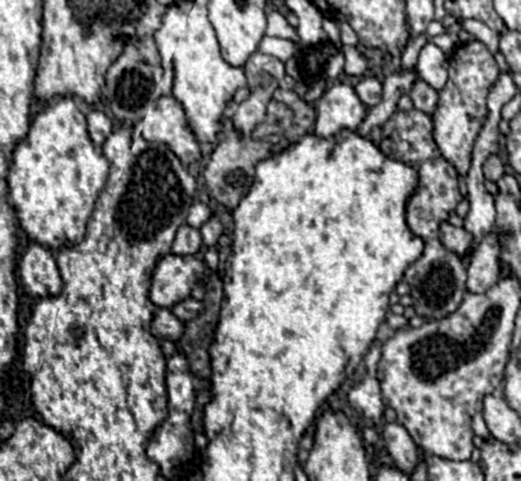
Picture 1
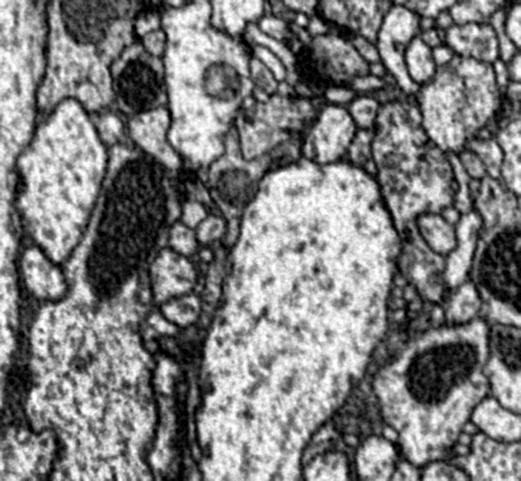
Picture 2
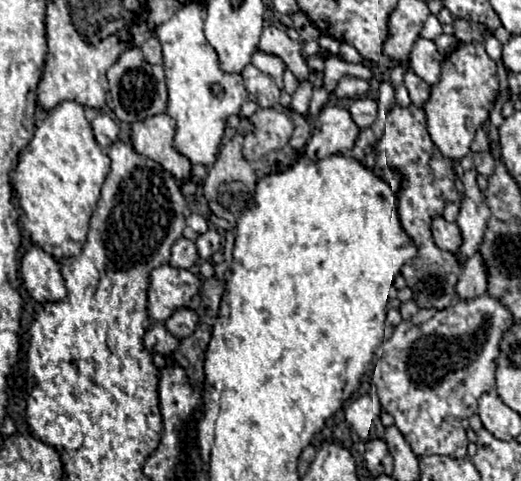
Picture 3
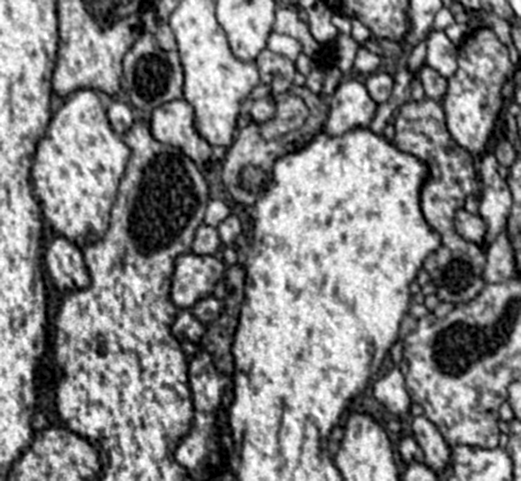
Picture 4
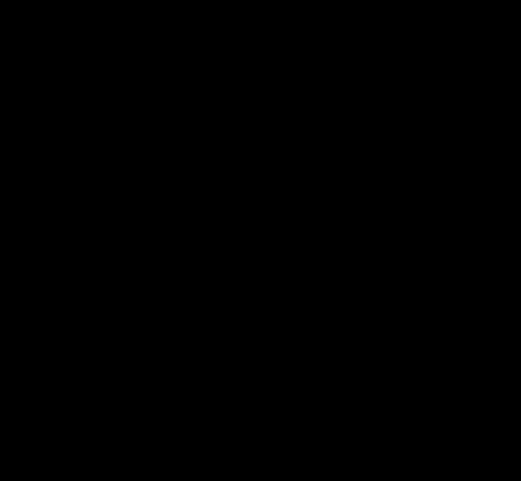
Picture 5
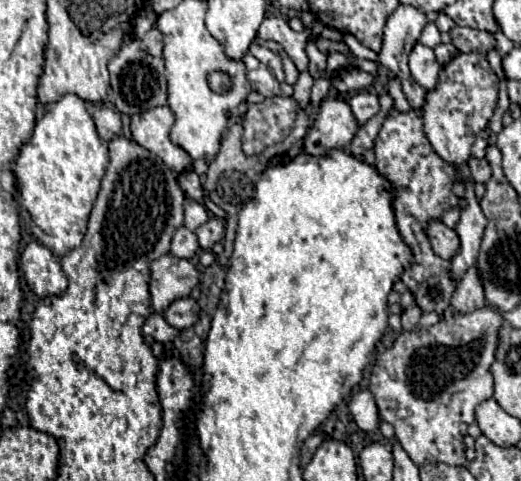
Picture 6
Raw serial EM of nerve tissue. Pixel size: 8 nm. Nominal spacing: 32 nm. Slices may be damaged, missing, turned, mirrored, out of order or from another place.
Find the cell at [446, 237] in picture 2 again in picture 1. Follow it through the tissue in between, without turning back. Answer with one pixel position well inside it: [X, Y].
[456, 239]

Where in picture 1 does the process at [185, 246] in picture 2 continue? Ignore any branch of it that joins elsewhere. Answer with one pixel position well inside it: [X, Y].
[189, 241]

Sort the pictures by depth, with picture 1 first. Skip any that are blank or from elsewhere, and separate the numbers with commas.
1, 4, 3, 6, 2

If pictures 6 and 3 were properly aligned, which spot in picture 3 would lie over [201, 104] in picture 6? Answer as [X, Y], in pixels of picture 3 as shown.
[201, 112]

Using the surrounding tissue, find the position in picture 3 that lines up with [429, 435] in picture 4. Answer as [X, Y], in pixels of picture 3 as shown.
[398, 444]

